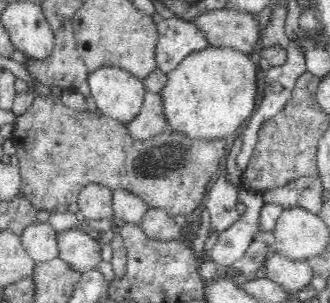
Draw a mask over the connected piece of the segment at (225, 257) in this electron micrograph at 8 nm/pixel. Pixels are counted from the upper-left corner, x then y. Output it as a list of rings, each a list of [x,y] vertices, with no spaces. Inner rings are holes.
[[[243,182],[236,186],[236,219],[219,232],[219,238],[211,248],[211,257],[218,267],[232,267],[232,265],[248,251],[254,239],[261,239],[261,211],[266,205],[263,192],[256,191]]]

